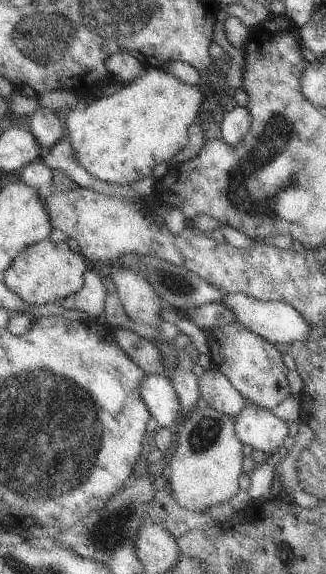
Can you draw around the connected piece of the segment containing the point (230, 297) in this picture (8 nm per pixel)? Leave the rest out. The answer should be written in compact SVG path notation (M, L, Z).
M241 292L227 294L220 301L220 304L233 311L235 322L239 322L249 331L256 333L259 337L264 337L272 344L291 343L294 341L305 340L308 337L310 327L292 305L283 302L258 300Z

